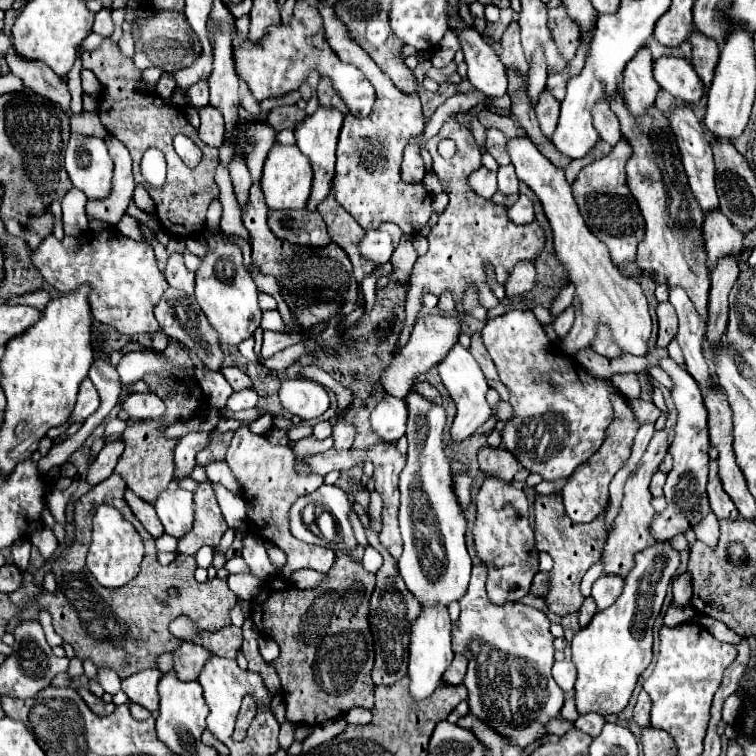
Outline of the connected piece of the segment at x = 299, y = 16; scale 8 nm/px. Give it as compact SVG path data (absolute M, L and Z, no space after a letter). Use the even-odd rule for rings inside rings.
M297 1L291 21L267 27L259 41L241 39L237 35L237 27L233 27L233 59L239 79L249 87L257 103L297 91L311 71L317 71L321 77L329 77L331 87L349 107L351 115L367 117L375 103L373 85L355 65L341 61L339 55L331 51L327 39L323 39L323 19L319 19L319 11L309 3Z

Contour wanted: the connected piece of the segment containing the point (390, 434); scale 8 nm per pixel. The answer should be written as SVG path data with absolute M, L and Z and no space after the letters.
M385 395L371 411L371 427L383 441L397 441L405 435L407 405L403 399Z

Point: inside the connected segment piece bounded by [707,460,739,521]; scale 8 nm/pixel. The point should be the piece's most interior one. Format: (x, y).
(721, 503)

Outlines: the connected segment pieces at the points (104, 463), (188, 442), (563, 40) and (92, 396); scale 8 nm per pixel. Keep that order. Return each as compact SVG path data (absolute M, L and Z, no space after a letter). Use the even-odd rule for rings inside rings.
M121 441L107 443L107 445L101 449L101 453L97 455L97 459L93 461L93 465L89 467L85 481L87 481L91 487L97 485L97 483L101 483L101 481L105 481L105 479L113 473L115 463L117 463L119 455L123 453L123 449L125 449L125 443L121 443Z
M199 431L191 433L191 437L181 437L177 447L175 447L175 471L177 477L189 477L193 467L195 467L195 455L207 447L209 443L209 433Z
M563 7L551 9L549 11L549 19L547 19L553 37L555 37L555 45L559 47L559 53L563 55L563 59L567 59L567 63L575 57L577 47L579 47L579 27L575 21L567 19L567 13L563 11Z
M83 379L81 387L79 387L79 395L77 395L77 403L73 409L73 419L83 423L89 415L93 415L99 407L99 393L95 389L95 385L91 383L91 379Z

